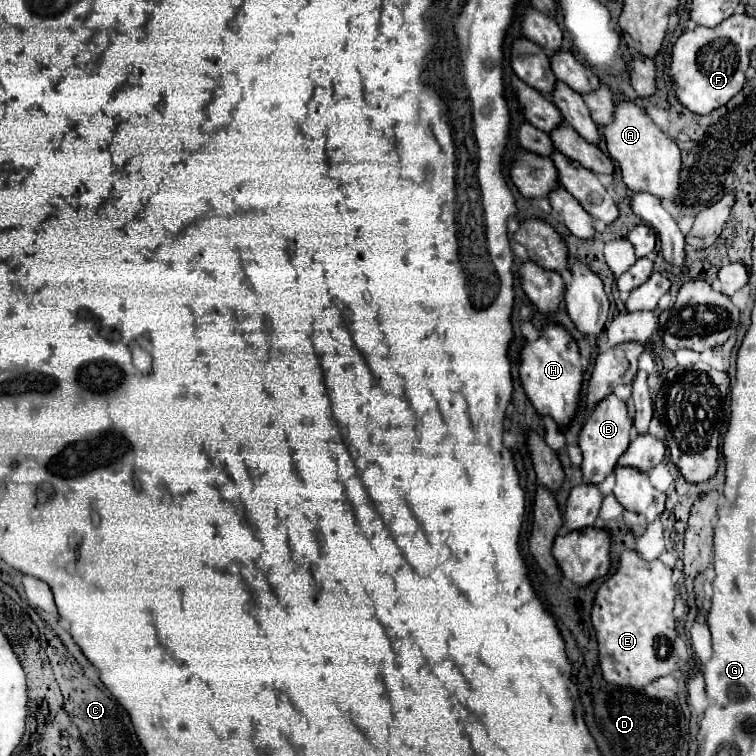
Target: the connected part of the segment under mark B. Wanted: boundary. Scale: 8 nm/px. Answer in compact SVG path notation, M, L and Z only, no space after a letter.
M609 394L593 408L591 416L587 418L579 434L579 448L583 450L583 464L581 464L583 482L601 484L607 478L607 474L613 472L619 456L629 446L629 428L631 428L631 418L627 416L627 406L615 394Z

